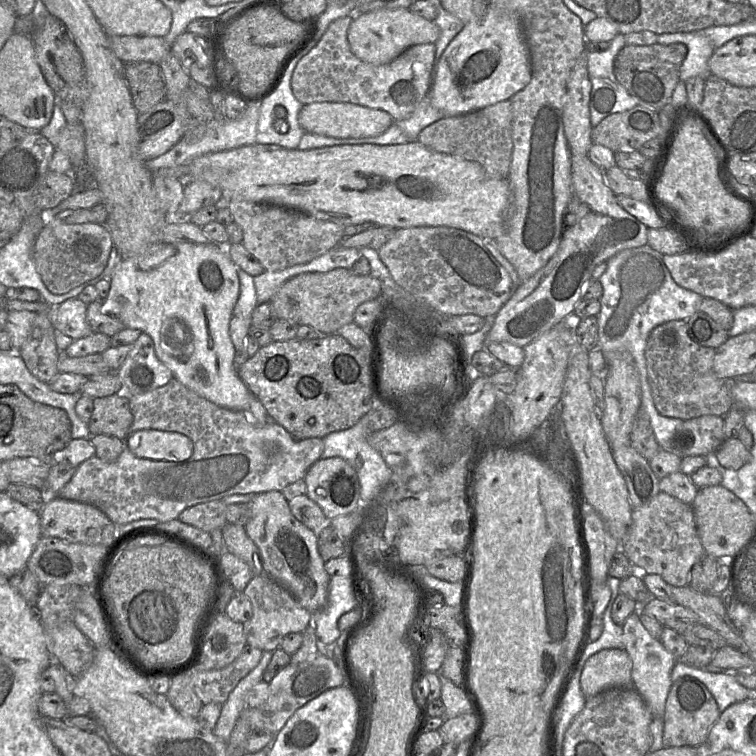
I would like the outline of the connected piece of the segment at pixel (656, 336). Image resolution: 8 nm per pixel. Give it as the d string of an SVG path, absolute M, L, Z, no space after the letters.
M671 320L650 332L645 348L645 368L655 407L661 415L684 421L703 415L725 415L734 406L731 386L739 380L753 379L753 376L718 377L713 370L715 354L716 349L691 339L686 320Z

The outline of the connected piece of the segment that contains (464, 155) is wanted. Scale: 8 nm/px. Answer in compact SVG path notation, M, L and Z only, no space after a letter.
M511 101L439 119L419 133L418 141L436 152L476 162L494 177L508 179L513 150Z

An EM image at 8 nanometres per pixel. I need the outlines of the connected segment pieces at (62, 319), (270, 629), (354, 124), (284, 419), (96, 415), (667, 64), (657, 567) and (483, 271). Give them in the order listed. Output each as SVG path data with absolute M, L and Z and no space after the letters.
M77 297L70 298L59 305L49 305L53 308L53 327L73 340L78 340L92 334L86 321L87 305Z
M268 575L254 576L243 593L252 604L252 617L244 623L247 644L262 651L280 648L283 638L290 633L302 632L313 622L313 614L301 606L295 597Z
M316 102L303 106L299 123L306 133L333 138L362 138L382 134L394 121L391 115L380 109L349 102Z
M338 334L306 340L272 341L249 357L237 372L249 391L257 398L274 422L296 439L324 438L332 432L354 426L372 409L375 387L370 378L369 357L359 353Z
M121 389L114 395L93 399L93 411L88 421L90 436L126 438L133 422L128 397Z
M655 43L649 46L626 44L615 57L613 64L614 75L626 91L639 100L639 104L658 112L671 103L674 90L680 82L680 69L686 55L687 47L679 43L670 45Z
M662 491L646 505L633 508L632 521L620 549L635 568L658 574L676 587L689 584L691 570L704 553L691 505Z
M448 226L396 229L393 237L379 248L378 253L393 281L433 309L439 316L476 314L487 317L495 315L514 291L511 276L490 253L485 240L462 229Z

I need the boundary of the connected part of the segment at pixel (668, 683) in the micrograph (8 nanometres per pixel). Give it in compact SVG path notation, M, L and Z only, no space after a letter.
M638 613L630 615L622 625L624 650L632 660L632 685L646 702L652 717L663 720L666 701L673 685L671 672L676 660L660 640L653 638L642 624Z

